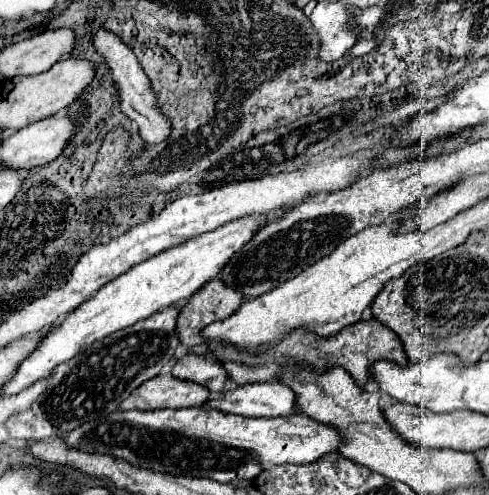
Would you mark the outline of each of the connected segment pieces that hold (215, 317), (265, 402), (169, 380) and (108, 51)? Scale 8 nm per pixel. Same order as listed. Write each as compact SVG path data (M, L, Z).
M211 279L203 285L195 297L189 297L185 303L179 305L179 317L175 325L175 333L179 343L185 349L191 349L195 341L199 341L199 329L229 317L241 305L239 293L227 289L219 279Z
M253 383L237 387L223 399L211 399L211 407L243 417L287 417L297 415L295 393L287 385Z
M171 373L159 375L143 383L129 399L123 401L121 409L181 409L181 407L203 407L211 399L207 387L191 381L173 377Z
M99 29L95 35L93 35L93 45L97 49L97 53L103 57L105 61L105 67L107 67L107 73L111 75L111 79L117 83L115 87L119 89L117 93L121 95L121 111L133 119L139 127L139 135L149 141L149 143L159 143L167 137L169 133L169 121L157 111L155 107L155 93L151 91L149 87L149 81L147 81L147 75L143 73L141 65L137 63L137 59L133 57L133 51L119 39L115 37L113 31L107 31L107 29Z

